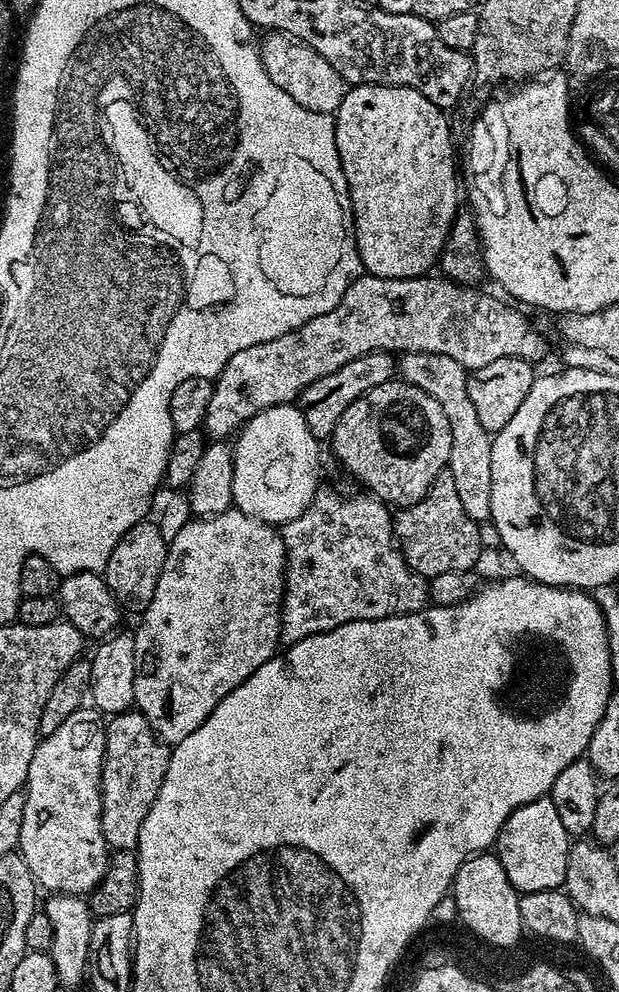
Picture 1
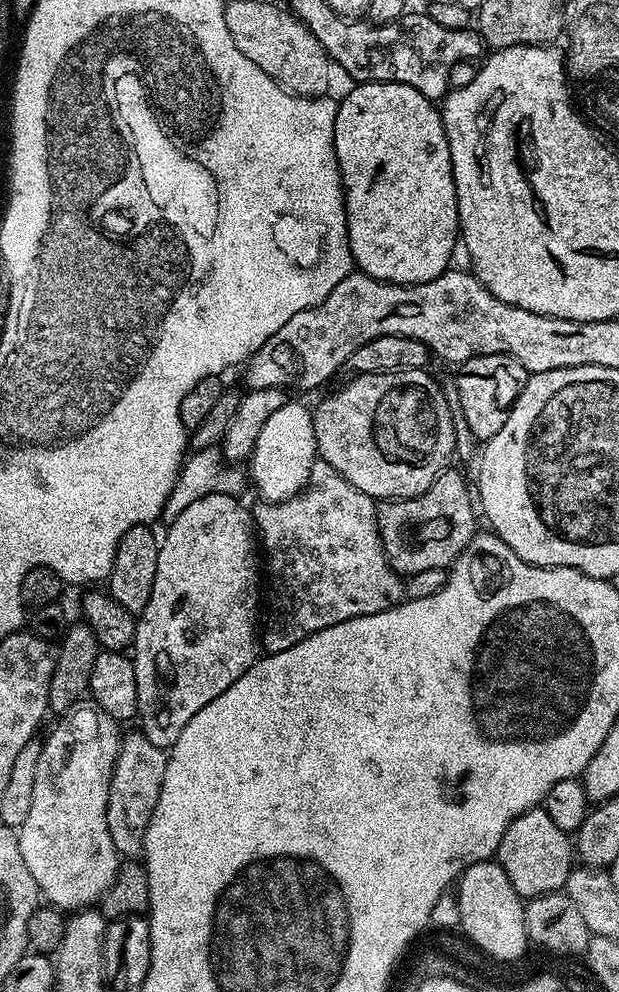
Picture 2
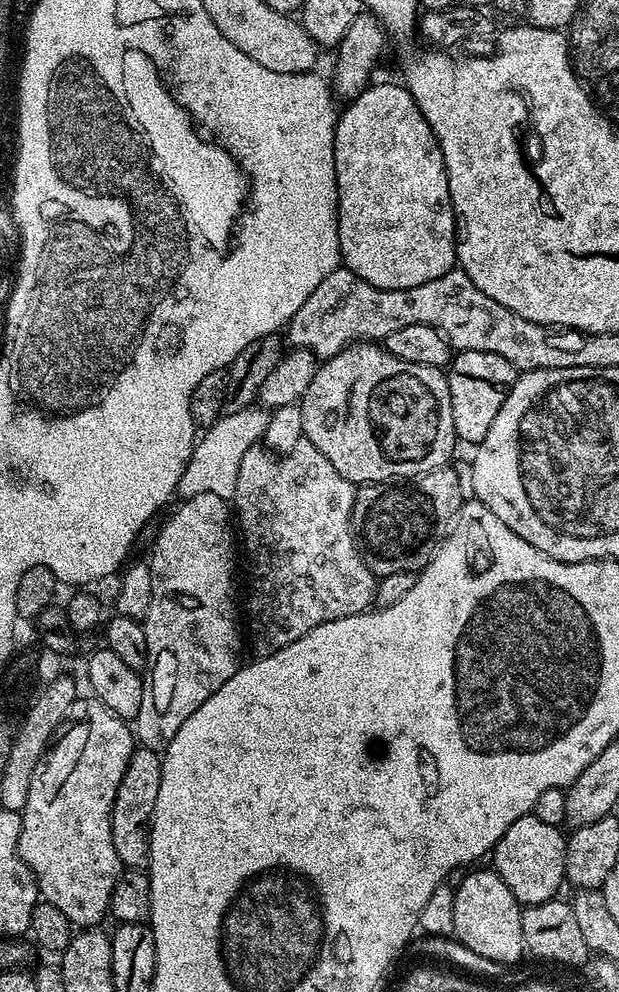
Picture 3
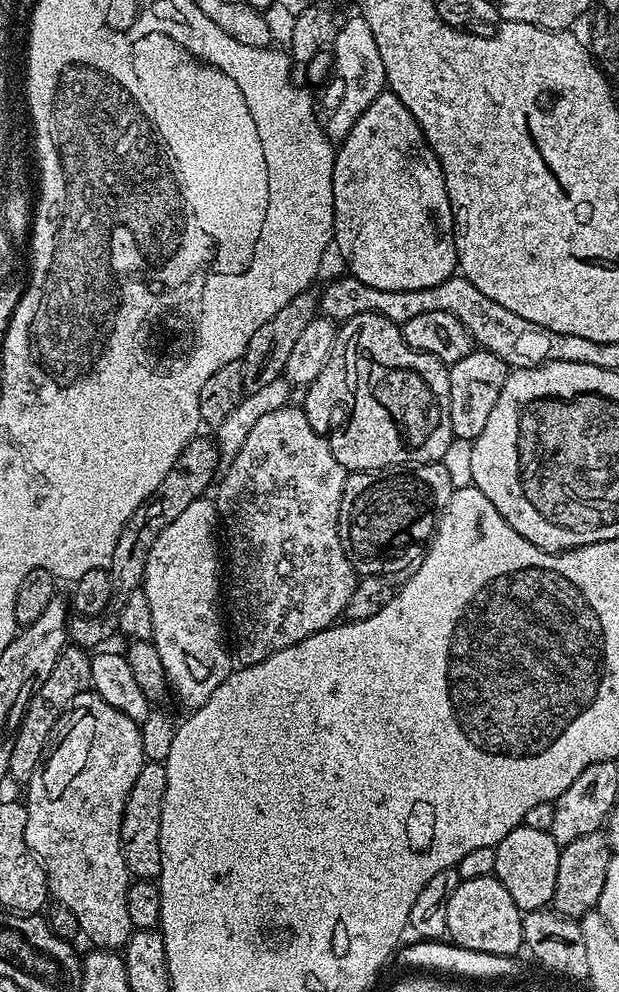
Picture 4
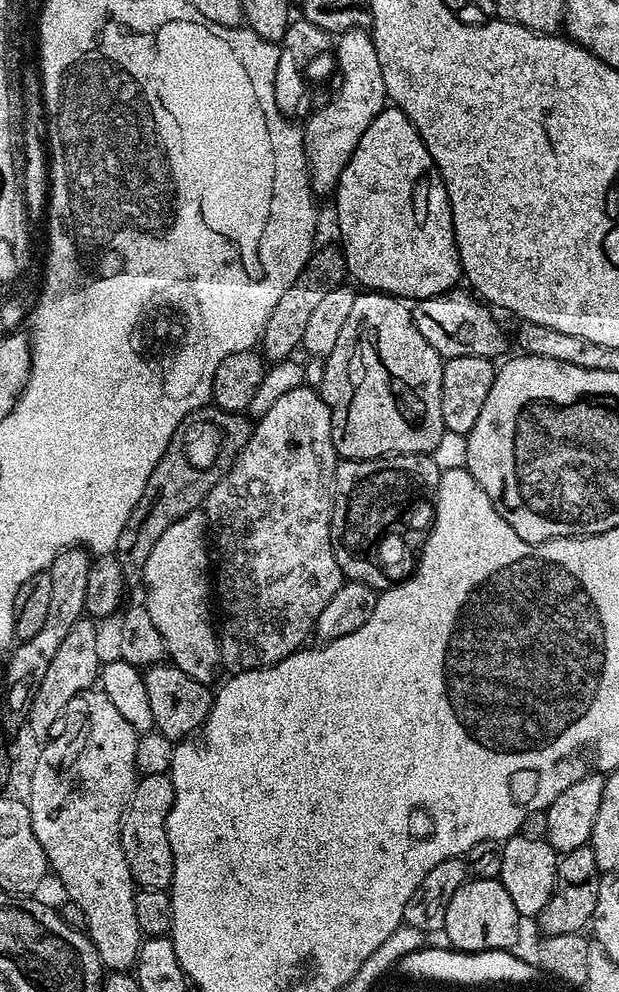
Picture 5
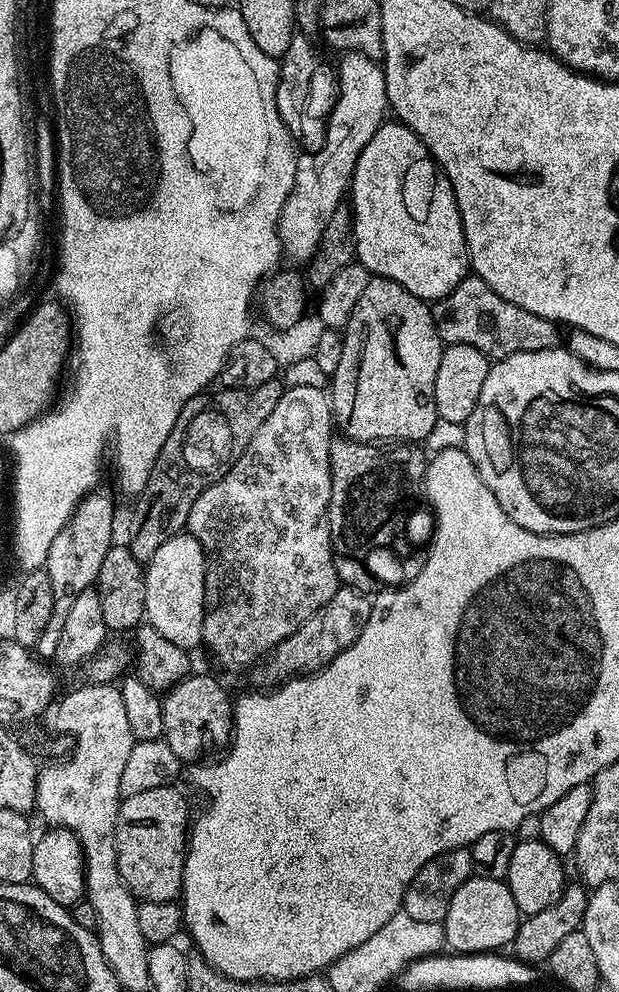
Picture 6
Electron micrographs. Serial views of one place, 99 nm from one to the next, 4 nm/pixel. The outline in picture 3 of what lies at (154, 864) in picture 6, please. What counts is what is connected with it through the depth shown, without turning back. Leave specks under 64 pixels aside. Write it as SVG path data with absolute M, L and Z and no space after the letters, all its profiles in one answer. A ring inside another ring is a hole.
M137 747L132 753L130 762L126 766L126 774L122 774L122 782L118 782L118 790L112 807L112 837L114 850L118 850L118 858L125 869L148 867L150 854L150 834L152 833L152 815L154 806L158 802L158 790L162 786L162 756L149 748Z

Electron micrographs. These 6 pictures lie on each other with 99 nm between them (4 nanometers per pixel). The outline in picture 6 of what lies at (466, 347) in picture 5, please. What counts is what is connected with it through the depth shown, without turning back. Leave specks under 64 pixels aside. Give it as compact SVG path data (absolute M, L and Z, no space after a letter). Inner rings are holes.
M475 274L465 276L454 290L450 290L450 294L435 301L431 310L434 326L445 345L474 346L474 350L492 362L510 354L558 348L562 344L561 329L553 320L538 318L538 314L530 314L530 310L522 310L522 306L506 302L502 294L494 294L494 290L490 290L490 286Z

